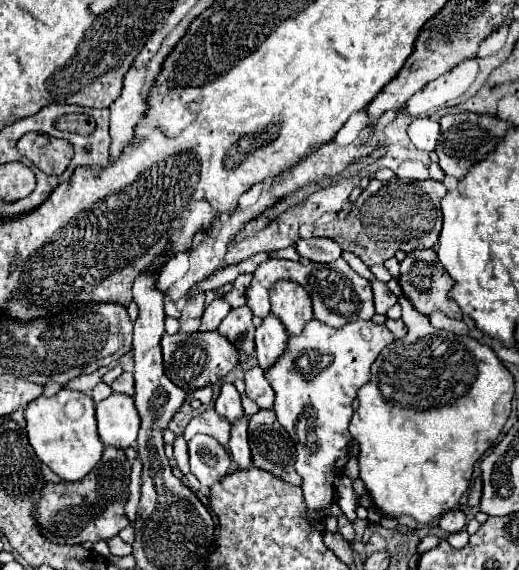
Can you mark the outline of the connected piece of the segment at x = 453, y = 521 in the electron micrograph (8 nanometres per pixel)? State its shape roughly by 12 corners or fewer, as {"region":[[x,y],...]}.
{"region":[[458,508],[440,518],[440,528],[448,534],[466,526],[466,514]]}

